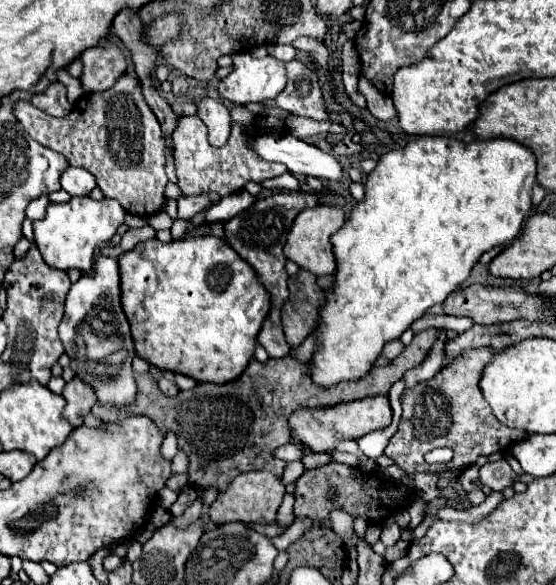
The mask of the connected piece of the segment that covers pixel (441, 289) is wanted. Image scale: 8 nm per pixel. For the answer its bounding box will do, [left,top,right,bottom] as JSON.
[310,135,536,387]

